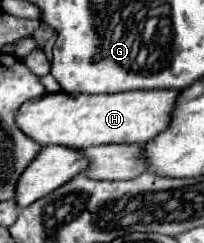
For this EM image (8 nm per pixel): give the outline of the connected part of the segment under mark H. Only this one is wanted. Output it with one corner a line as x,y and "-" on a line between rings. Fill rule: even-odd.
130,90
118,94
46,94
44,98
28,100
16,122
24,134
30,134
32,140
38,140
42,146
60,144
68,148
90,148
112,142
128,142
128,144
146,144
156,138
156,134
168,128
168,120
172,118
176,96
180,90
-
132,134
152,134
152,136
132,136

